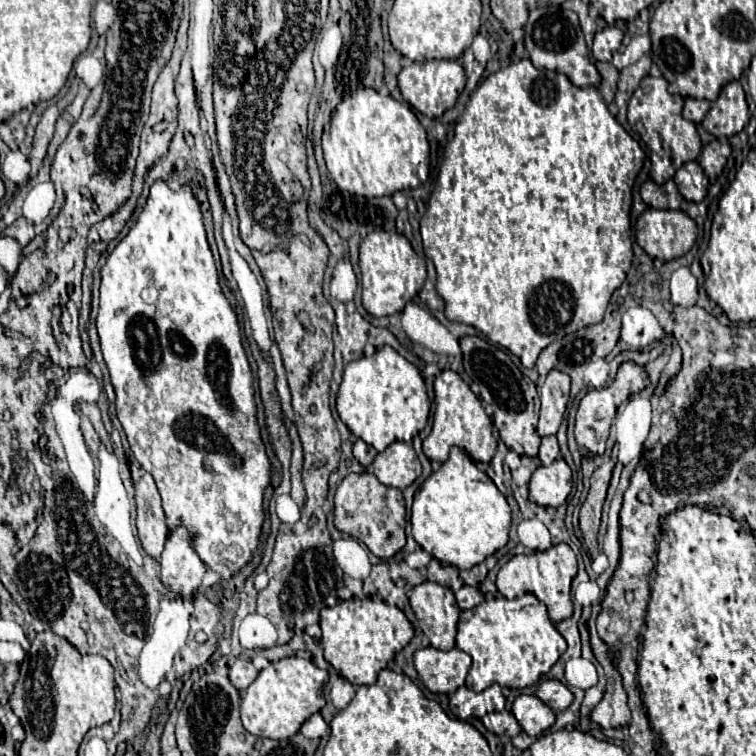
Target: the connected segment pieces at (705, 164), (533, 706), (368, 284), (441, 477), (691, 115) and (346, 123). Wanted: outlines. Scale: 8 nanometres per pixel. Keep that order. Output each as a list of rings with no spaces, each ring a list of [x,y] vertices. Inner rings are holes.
[[[714,139],[708,145],[704,145],[700,165],[702,165],[704,173],[708,175],[710,183],[714,183],[718,179],[718,175],[724,169],[724,163],[730,157],[731,151],[731,146],[726,141],[720,141],[720,139]]]
[[[520,695],[512,705],[512,713],[530,737],[538,737],[542,731],[554,725],[552,709],[544,705],[536,695]]]
[[[372,231],[360,245],[360,273],[362,273],[362,305],[374,317],[388,317],[400,313],[406,303],[416,297],[426,281],[426,263],[420,259],[410,241],[400,233]]]
[[[452,447],[448,461],[416,493],[410,523],[412,535],[424,551],[458,569],[470,569],[508,543],[510,505],[470,455],[460,447]]]
[[[686,99],[684,103],[684,117],[688,121],[700,123],[704,119],[704,115],[708,113],[708,109],[712,107],[710,101],[698,101],[698,99]]]
[[[362,89],[338,103],[322,149],[332,181],[352,195],[394,195],[402,189],[416,189],[429,178],[430,146],[418,117],[408,105],[374,89]]]

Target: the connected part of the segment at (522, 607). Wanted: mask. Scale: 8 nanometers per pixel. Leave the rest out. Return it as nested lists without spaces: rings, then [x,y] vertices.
[[[526,593],[518,599],[494,597],[480,607],[460,613],[456,647],[472,657],[466,685],[474,691],[484,691],[492,683],[510,689],[532,687],[566,651],[564,637],[550,621],[544,603]]]

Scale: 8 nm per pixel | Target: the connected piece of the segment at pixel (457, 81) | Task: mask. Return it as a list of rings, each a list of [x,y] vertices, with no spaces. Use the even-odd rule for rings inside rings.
[[[434,59],[434,61],[424,61],[424,63],[412,63],[410,67],[404,67],[398,75],[398,87],[404,101],[408,101],[414,111],[420,111],[422,115],[430,119],[438,119],[444,115],[444,111],[454,107],[464,85],[466,85],[466,75],[458,61]]]

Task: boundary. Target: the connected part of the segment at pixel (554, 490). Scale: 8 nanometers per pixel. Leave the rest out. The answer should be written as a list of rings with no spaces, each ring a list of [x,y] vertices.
[[[560,457],[552,465],[540,465],[529,482],[529,500],[540,507],[560,507],[572,491],[572,471]]]

